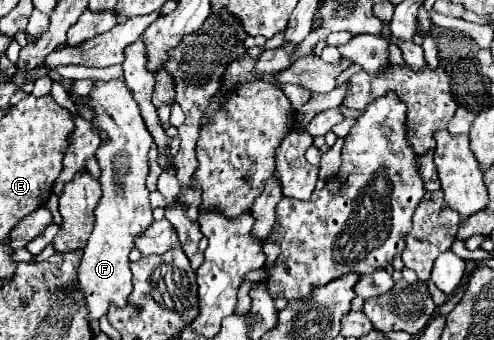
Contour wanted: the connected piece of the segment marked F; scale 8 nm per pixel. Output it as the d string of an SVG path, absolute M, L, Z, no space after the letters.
M95 81L95 89L89 93L89 107L95 111L93 129L103 135L103 145L97 149L97 161L101 167L101 189L103 197L95 207L95 227L83 249L83 259L79 265L79 287L85 295L87 305L87 321L99 321L107 315L109 307L127 305L127 297L131 295L131 269L129 269L129 253L135 247L135 239L147 231L153 221L149 191L145 187L145 177L149 173L147 153L153 145L151 133L143 125L139 107L131 97L125 81Z

